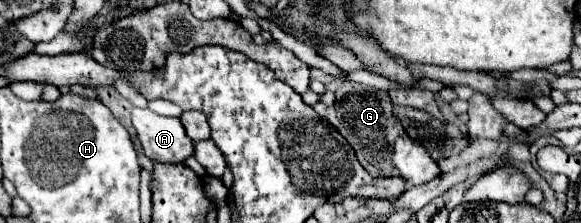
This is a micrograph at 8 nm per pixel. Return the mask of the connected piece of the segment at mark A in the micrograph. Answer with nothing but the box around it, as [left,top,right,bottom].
[131,108,193,164]

